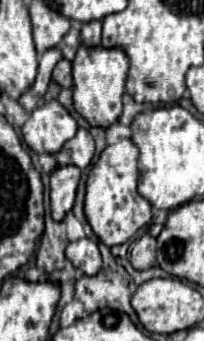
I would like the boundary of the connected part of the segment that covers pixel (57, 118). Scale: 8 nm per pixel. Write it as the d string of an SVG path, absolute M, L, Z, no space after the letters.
M47 102L33 110L23 124L23 140L35 154L57 154L67 138L77 132L77 122L59 102Z

